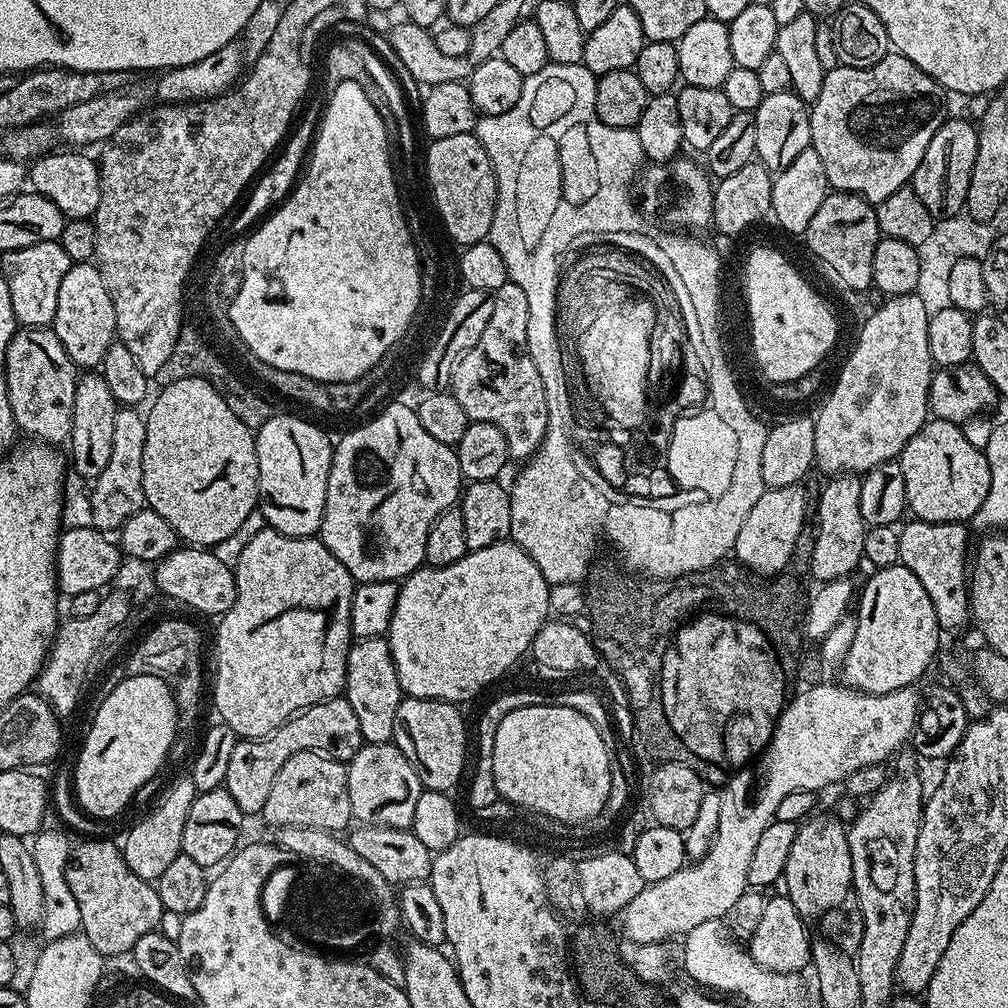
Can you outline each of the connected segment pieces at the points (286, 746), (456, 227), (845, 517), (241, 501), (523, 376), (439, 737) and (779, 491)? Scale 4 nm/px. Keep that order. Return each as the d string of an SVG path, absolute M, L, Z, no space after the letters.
M343 698L324 700L305 708L303 712L287 720L277 732L259 740L237 739L234 754L230 754L230 766L226 766L226 778L223 787L228 789L230 798L238 802L238 806L246 814L263 813L264 803L270 794L270 786L274 782L274 774L282 770L286 758L299 752L319 750L325 756L345 762L354 758L358 750L364 747L362 730L358 727L358 717L350 710L350 702Z
M470 131L450 134L450 138L438 138L431 143L432 183L452 234L473 244L487 241L496 209L496 175L482 142L475 131Z
M836 474L820 492L820 501L815 501L814 516L816 512L816 541L812 544L812 572L820 580L836 580L847 572L855 570L864 560L864 533L866 525L862 518L862 510L858 502L862 495L861 477L856 474Z
M186 377L181 381L174 381L170 385L161 387L158 394L151 401L152 409L146 412L146 446L142 446L142 486L144 487L144 503L149 508L153 508L158 514L162 514L162 518L166 518L166 522L170 522L170 526L177 534L177 537L185 545L199 546L205 550L211 549L212 544L220 544L223 540L228 540L244 523L248 520L251 512L255 513L258 508L260 499L260 475L258 474L258 454L256 453L256 437L253 429L247 428L242 422L242 418L238 418L238 414L234 414L234 410L230 410L230 406L226 406L226 402L222 398L220 390L215 388L210 381L203 380L201 377Z
M509 279L492 293L492 301L494 311L490 313L490 322L486 322L482 338L478 338L478 342L474 342L474 346L458 362L458 366L454 366L450 391L458 406L466 410L469 421L490 422L498 426L498 430L506 434L509 457L513 461L524 462L539 448L548 425L546 390L542 390L542 377L538 374L538 366L534 366L534 358L530 358L526 338L526 322L530 322L530 309L526 306L526 293Z
M404 696L398 706L398 714L394 714L394 734L391 743L395 744L402 754L414 766L421 785L429 792L451 793L452 787L460 780L464 772L464 759L468 756L468 732L464 729L464 720L455 703L446 700L427 700L426 698L414 698Z
M794 484L767 489L758 502L754 502L750 514L746 514L746 522L742 522L742 530L738 530L734 555L749 573L771 578L787 569L784 567L791 562L804 528L804 515L810 512L810 500L808 504L802 489Z

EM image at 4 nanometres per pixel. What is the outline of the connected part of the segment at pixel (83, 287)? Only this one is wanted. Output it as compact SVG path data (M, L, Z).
M76 262L73 263L70 270L66 270L66 278L62 278L62 286L58 289L58 306L54 310L54 318L50 327L55 332L58 342L62 342L66 354L70 354L70 358L76 363L77 369L92 370L95 369L92 368L95 364L96 367L103 365L106 350L110 350L110 346L117 339L118 333L114 302L106 290L104 275L101 274L95 263Z

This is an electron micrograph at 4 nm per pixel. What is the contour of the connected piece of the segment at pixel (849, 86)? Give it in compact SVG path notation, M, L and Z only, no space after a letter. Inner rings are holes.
M899 54L886 55L869 68L838 66L825 72L822 94L810 104L810 130L811 148L818 150L818 158L822 158L829 189L860 196L875 206L890 198L894 190L905 187L918 169L930 140L946 119L944 96L945 89L937 80Z

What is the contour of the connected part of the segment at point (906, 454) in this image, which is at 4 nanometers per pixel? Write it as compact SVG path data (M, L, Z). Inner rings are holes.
M935 418L906 442L898 463L906 478L907 511L915 519L935 524L964 524L978 514L990 494L990 466L985 453L966 440L961 425Z

